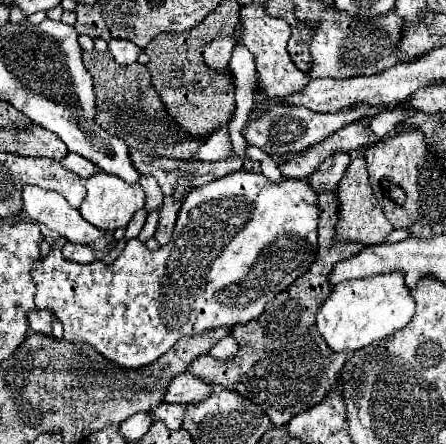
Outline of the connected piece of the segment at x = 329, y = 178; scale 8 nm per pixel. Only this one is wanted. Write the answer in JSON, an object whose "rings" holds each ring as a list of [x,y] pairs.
{"rings":[[[341,152],[341,154],[335,154],[331,156],[329,160],[325,160],[317,172],[307,180],[309,186],[315,190],[315,194],[321,194],[321,192],[333,192],[345,172],[345,168],[349,166],[351,162],[351,156]]]}

